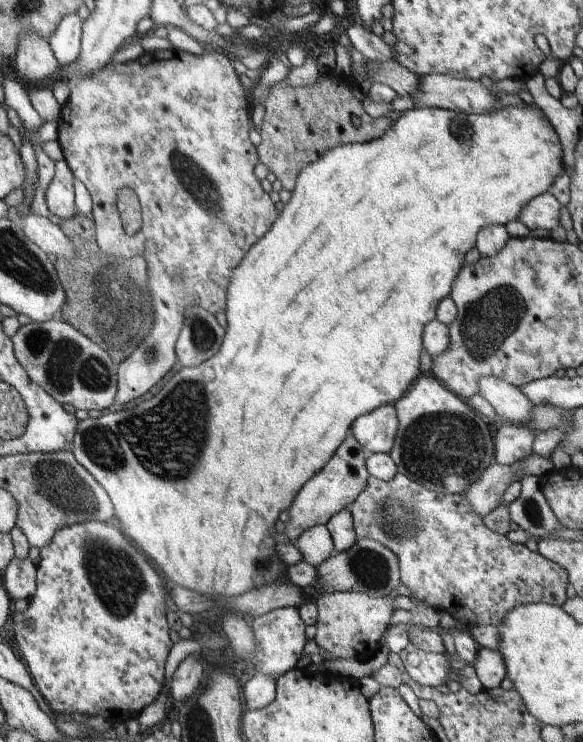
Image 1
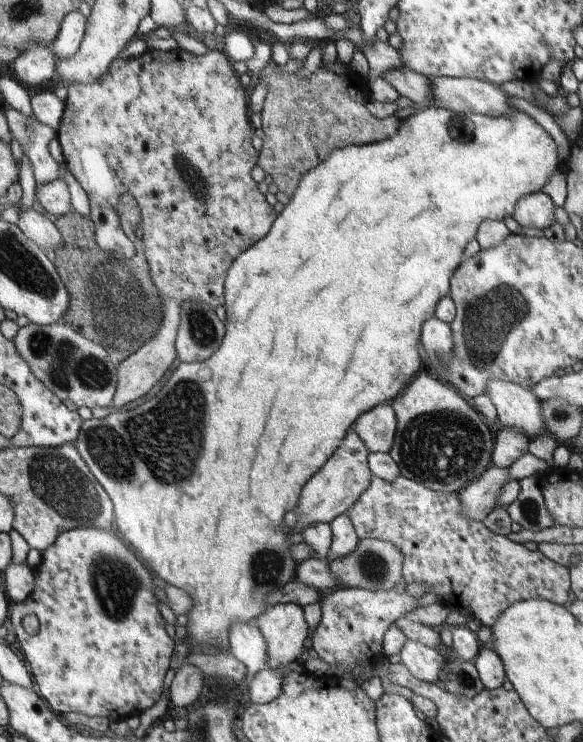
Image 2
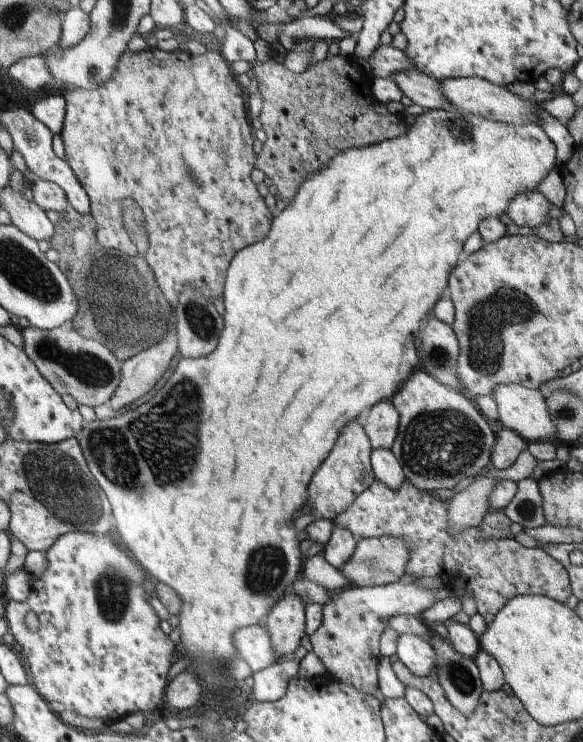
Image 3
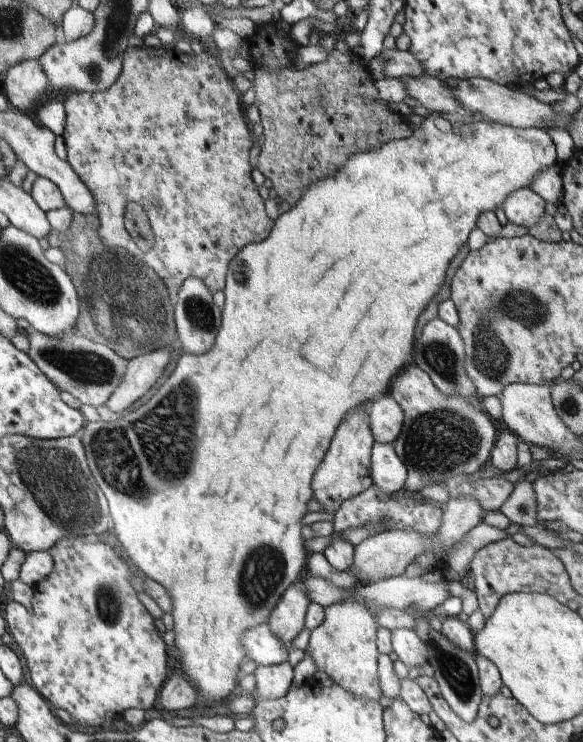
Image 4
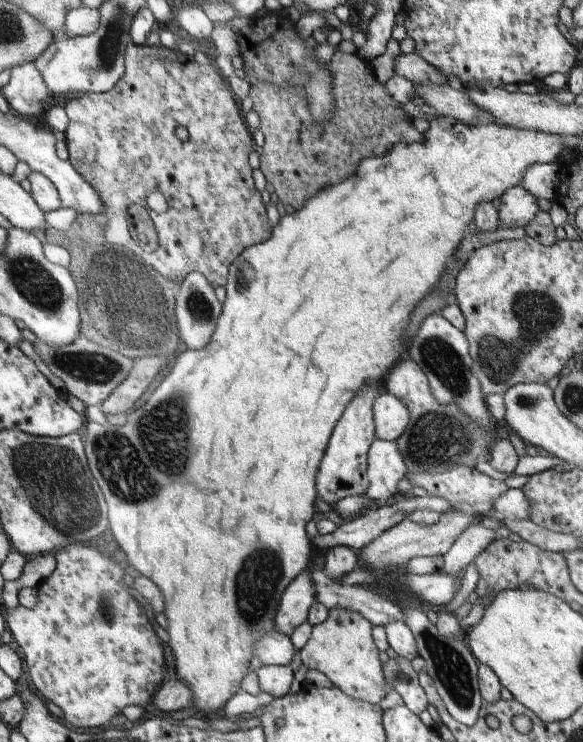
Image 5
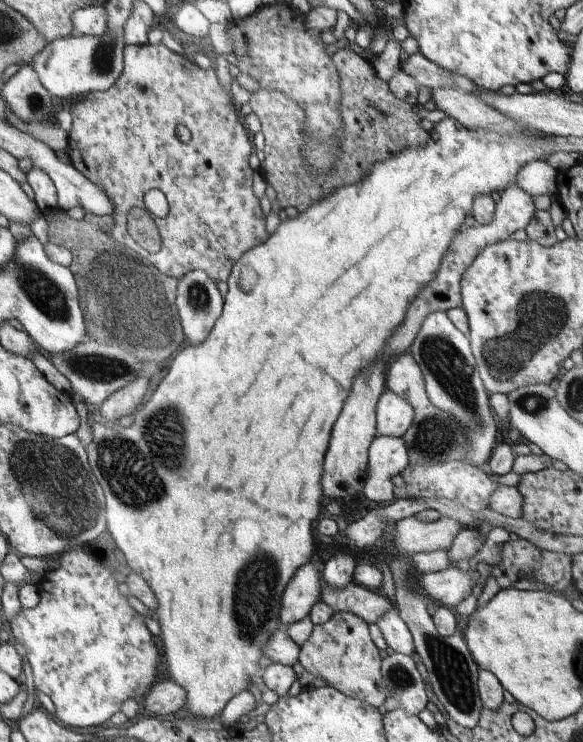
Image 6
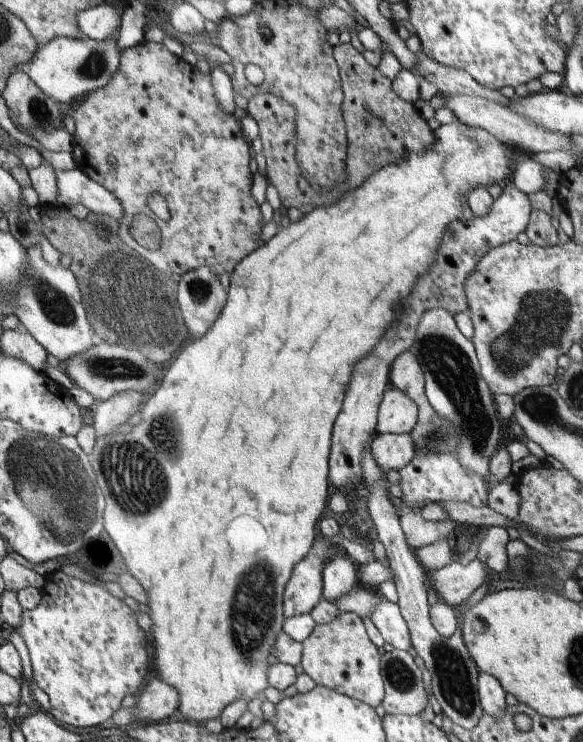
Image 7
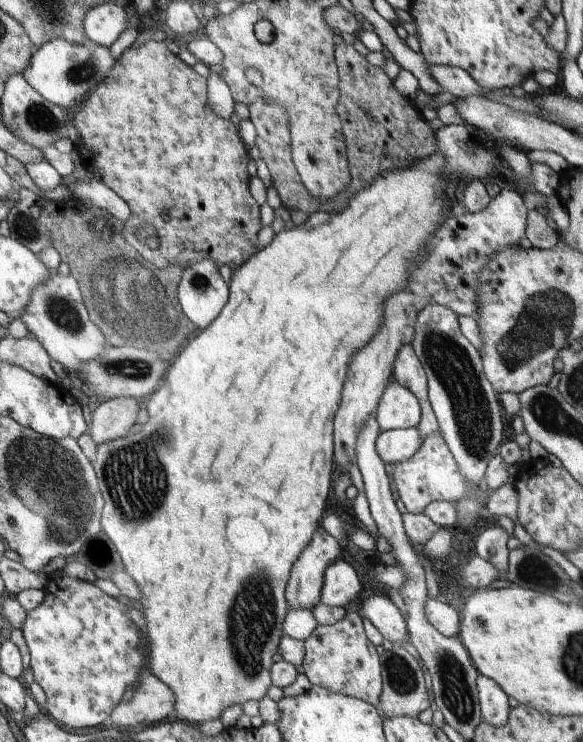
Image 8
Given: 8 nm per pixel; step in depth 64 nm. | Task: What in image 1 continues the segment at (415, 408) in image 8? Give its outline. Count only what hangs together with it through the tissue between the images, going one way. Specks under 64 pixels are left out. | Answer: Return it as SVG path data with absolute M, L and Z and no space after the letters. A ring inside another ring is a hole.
M383 404L351 424L353 438L367 454L389 454L397 432L397 414L393 404Z

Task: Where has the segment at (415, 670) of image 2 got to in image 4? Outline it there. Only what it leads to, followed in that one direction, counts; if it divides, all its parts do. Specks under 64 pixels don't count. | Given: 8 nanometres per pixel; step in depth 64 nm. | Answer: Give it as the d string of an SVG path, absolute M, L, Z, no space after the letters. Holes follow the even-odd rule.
M407 628L391 630L391 648L407 668L427 662L425 646L413 630L407 630Z

